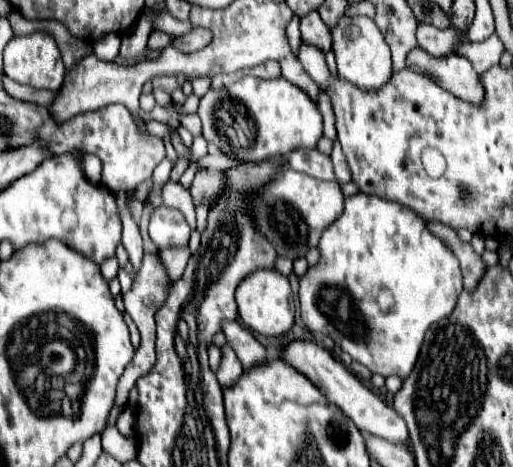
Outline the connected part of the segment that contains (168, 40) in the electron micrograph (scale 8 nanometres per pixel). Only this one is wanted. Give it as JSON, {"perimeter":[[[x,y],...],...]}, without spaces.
{"perimeter":[[[154,31],[150,35],[150,41],[148,41],[148,49],[164,49],[164,47],[170,47],[172,45],[172,37],[166,35],[166,33],[158,33]]]}

